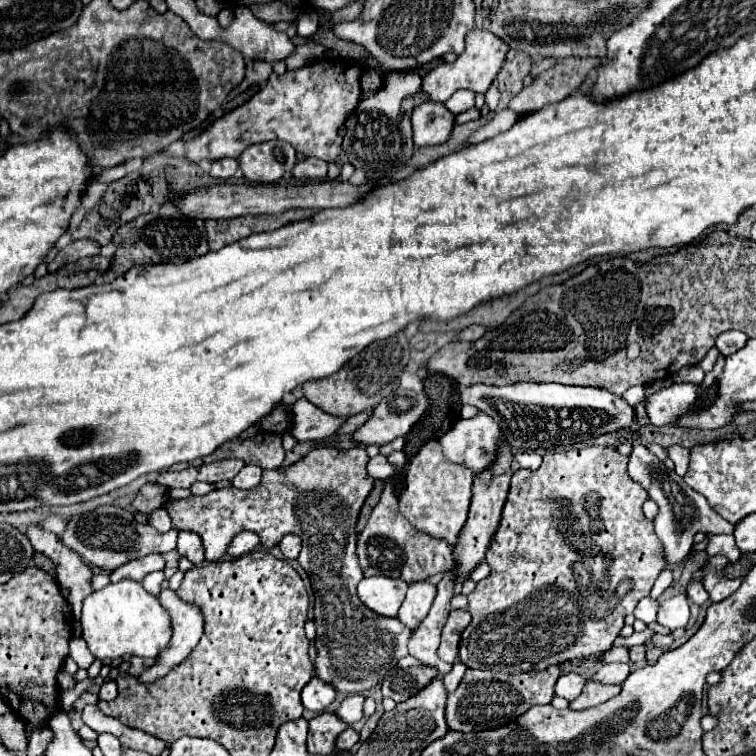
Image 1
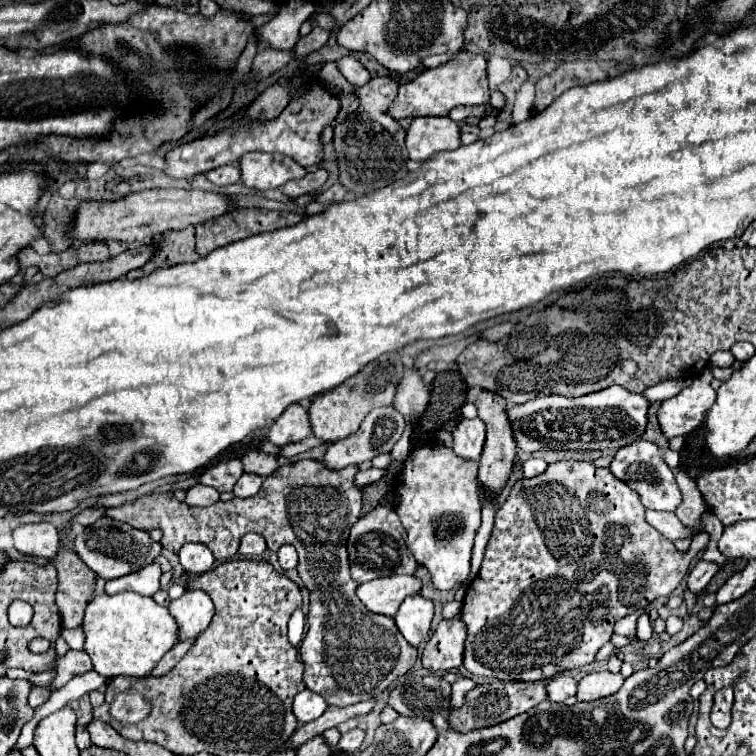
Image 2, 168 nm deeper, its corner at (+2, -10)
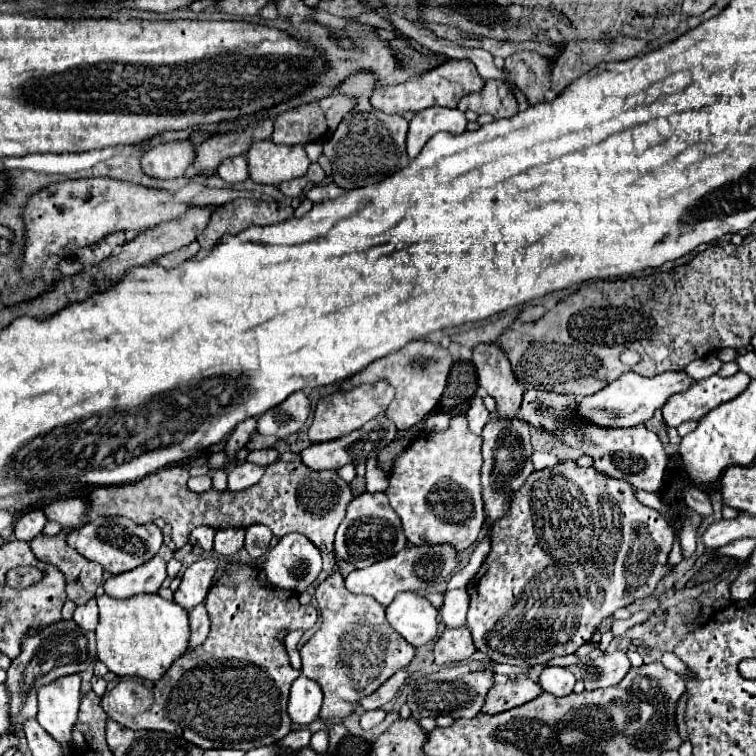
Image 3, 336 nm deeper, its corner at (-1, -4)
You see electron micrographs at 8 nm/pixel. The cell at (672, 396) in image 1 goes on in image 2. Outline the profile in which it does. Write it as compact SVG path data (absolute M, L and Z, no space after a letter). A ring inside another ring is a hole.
M706 368L694 376L692 386L662 402L658 410L658 422L666 438L686 436L702 424L704 416L716 402L716 390L710 386L710 382L712 372Z

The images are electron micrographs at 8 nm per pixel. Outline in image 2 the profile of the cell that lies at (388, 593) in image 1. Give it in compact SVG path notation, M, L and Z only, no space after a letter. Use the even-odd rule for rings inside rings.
M384 576L360 584L356 596L368 610L394 618L400 602L406 596L420 592L420 588L422 580L416 576Z

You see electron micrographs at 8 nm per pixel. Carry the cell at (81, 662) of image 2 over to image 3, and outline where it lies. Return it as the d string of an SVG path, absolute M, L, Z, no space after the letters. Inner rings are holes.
M73 620L57 622L55 626L49 626L43 630L43 634L35 634L31 630L31 638L23 642L23 650L19 658L15 658L7 670L7 692L9 692L9 720L13 726L7 730L7 734L17 734L23 730L25 720L37 716L37 690L45 684L55 682L57 678L69 676L69 674L81 674L85 672L93 662L97 660L95 652L95 634L83 632Z

